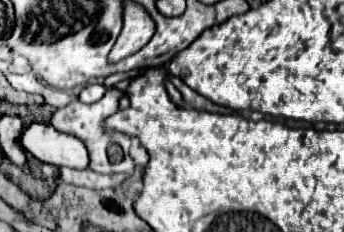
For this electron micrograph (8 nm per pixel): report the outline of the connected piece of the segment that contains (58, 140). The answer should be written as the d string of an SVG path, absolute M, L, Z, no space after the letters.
M30 124L22 132L22 146L44 164L58 168L86 170L90 164L88 150L76 136L58 132L50 124Z

